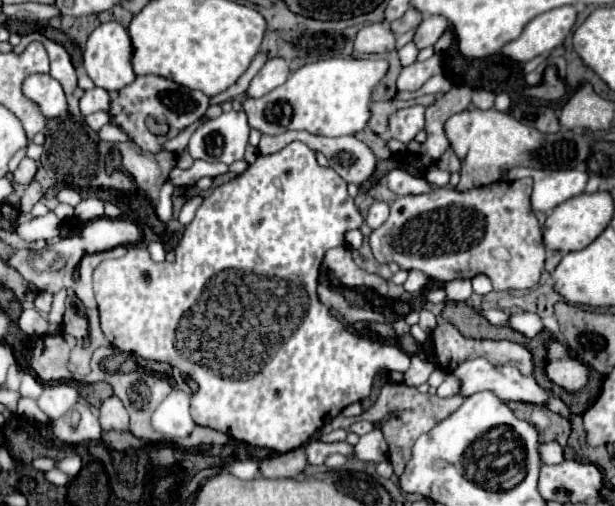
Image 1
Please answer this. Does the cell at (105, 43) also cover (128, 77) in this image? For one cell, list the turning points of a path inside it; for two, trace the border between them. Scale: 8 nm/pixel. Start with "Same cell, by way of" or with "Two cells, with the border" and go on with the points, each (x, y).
Same cell, by way of (112, 57)

